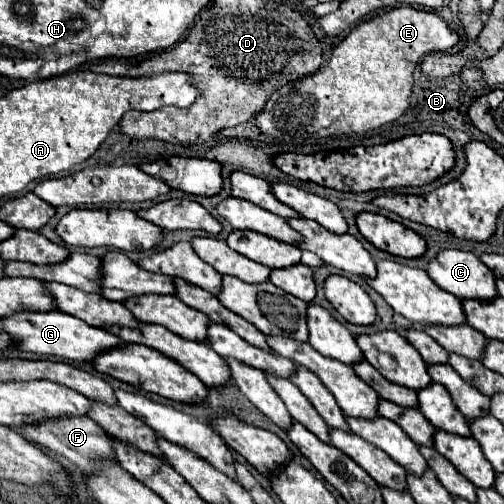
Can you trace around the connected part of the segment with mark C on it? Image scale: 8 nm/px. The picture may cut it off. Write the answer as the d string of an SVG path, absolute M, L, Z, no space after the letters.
M443 249L427 263L425 271L457 299L491 299L497 295L491 271L471 251Z

